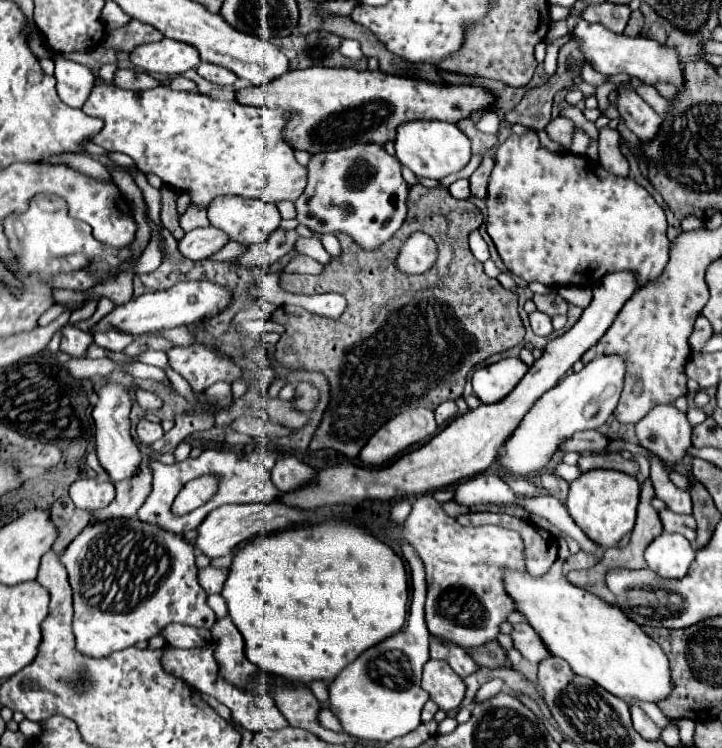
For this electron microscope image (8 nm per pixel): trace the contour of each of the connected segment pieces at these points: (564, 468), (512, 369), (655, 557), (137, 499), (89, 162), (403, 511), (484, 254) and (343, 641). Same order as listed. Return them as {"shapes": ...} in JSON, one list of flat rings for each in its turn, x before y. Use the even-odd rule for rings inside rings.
{"shapes":[[[562,462,562,464,556,466,556,470,552,474,566,480,566,482,572,482,572,480,576,480,580,476,580,470,578,470,578,466,568,466,568,464]],[[504,358,494,364,482,366,472,376,474,394,484,404,494,404,506,398,522,376,528,372,528,366,520,358]],[[664,532,646,548,648,568,662,578,684,578,694,562,696,550,680,534]],[[142,454,142,462,136,478,126,478,116,482,116,498,104,510,96,510,96,518,132,518,136,510,144,504,152,488,150,462,156,458,152,454]],[[56,154,56,156,46,158,44,162,66,164,70,168,76,168,80,172,86,172,86,174,98,178,98,180,110,180,110,174,106,172,106,168,98,160,94,160,94,158,86,156,86,154]],[[408,498,398,500,398,502,394,504,392,512,390,512,390,518,392,518,392,520,402,522,402,520,404,520,404,518,410,514,410,510,412,510,412,500,408,500]],[[474,230,468,238,472,254,474,254,480,262,486,262,486,260,490,258,490,252,488,252,488,244,484,242,484,238,482,238,480,232,478,232,478,230]],[[324,522,324,524,316,524,316,526,304,526,304,528,292,528,292,530,282,530,276,534,268,534,268,536,256,536,254,540,250,540,244,548,240,548,240,552,234,556,234,562,230,566,230,576,224,584,224,590,220,594,226,600,228,606,228,614,234,622,234,626,240,630,242,638,244,638,244,652,246,658,258,666,262,672,268,674,276,674,282,676,290,682,304,682,310,684,314,680,322,680,322,682,332,682,336,678,336,674,348,666,354,658,358,658,360,652,368,650,370,646,376,646,378,642,386,640,390,634,396,634,402,624,404,624,404,616,406,616,406,604,408,604,408,580,406,580,406,568,400,556,396,556,396,552,382,544,380,540,372,538,368,532,364,532,360,526,354,524,338,524,338,522]]]}

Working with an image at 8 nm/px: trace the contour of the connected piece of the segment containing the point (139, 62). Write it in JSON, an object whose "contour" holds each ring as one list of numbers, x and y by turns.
{"contour":[[168,38,138,46,130,54,130,60,144,72,158,72,168,76,182,74,190,68,196,68,202,62,194,46,178,40,168,40]]}

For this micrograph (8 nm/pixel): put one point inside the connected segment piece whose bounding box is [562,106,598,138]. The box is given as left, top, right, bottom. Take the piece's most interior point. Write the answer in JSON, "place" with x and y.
{"place":[572,112]}

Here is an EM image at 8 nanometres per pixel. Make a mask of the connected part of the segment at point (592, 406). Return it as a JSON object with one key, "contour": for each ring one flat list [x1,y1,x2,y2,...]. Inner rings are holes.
{"contour":[[604,354,586,364,580,372,572,372,562,378,550,392,546,392,534,408,520,422,516,432,506,440,498,462,514,476,530,476,546,468,550,456,558,450,558,444,578,430,600,428,614,412,626,374,626,358]]}

